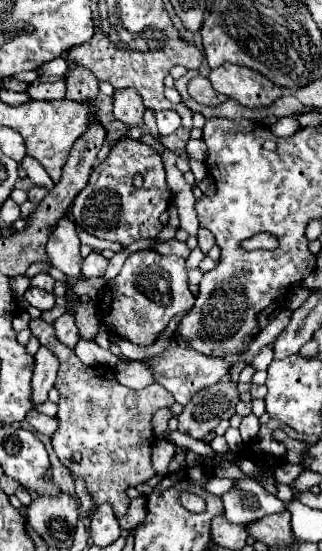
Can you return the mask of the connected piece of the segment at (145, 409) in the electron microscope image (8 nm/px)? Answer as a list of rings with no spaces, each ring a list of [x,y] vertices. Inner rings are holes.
[[[41,318],[31,320],[29,328],[41,344],[51,346],[61,362],[55,382],[61,398],[57,412],[59,428],[53,434],[53,450],[71,476],[85,482],[95,508],[107,502],[113,506],[115,516],[121,518],[131,502],[125,494],[127,486],[137,486],[157,474],[151,464],[151,448],[155,440],[151,418],[159,408],[171,406],[175,400],[161,384],[131,390],[117,382],[115,372],[109,366],[85,366],[71,348],[57,340],[53,326]],[[77,452],[81,454],[79,462],[73,460],[73,454]]]

